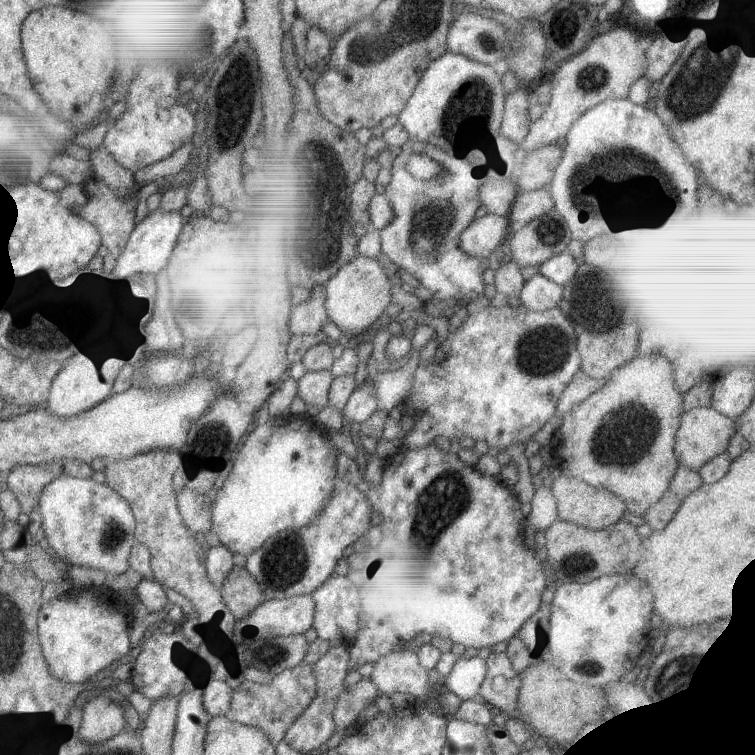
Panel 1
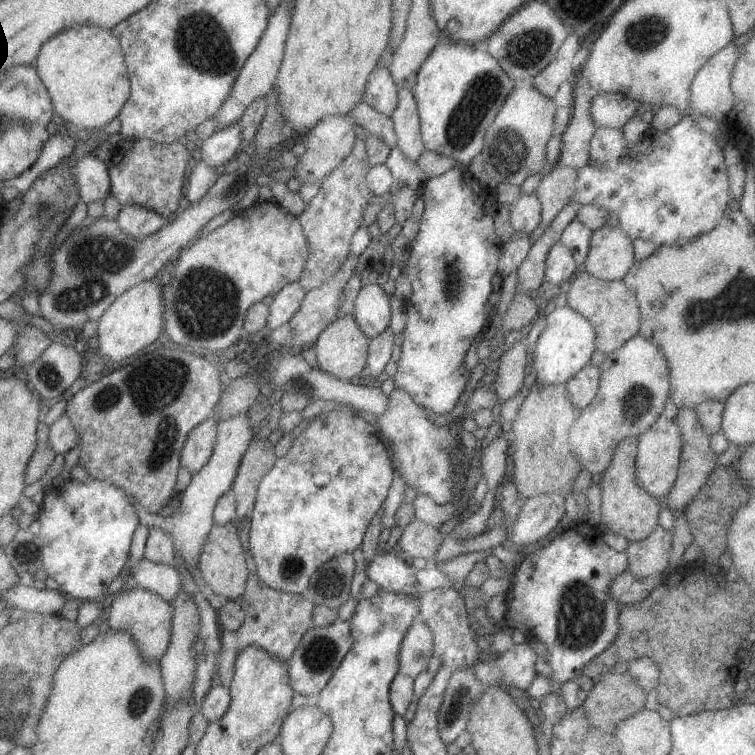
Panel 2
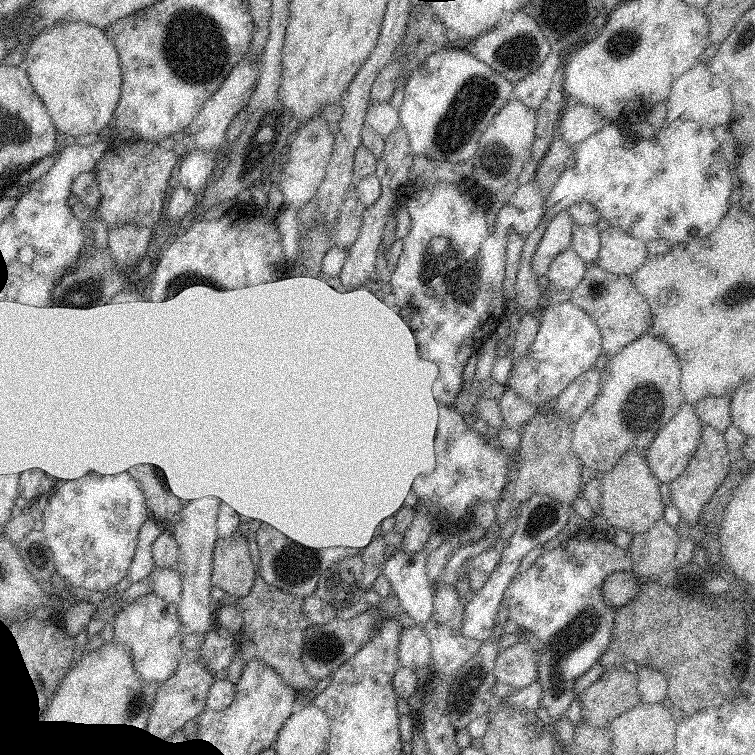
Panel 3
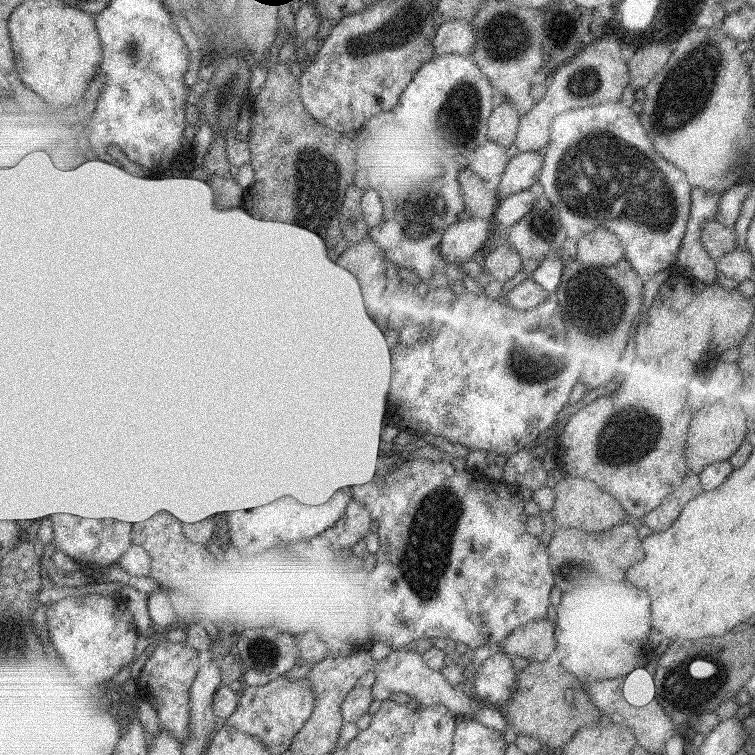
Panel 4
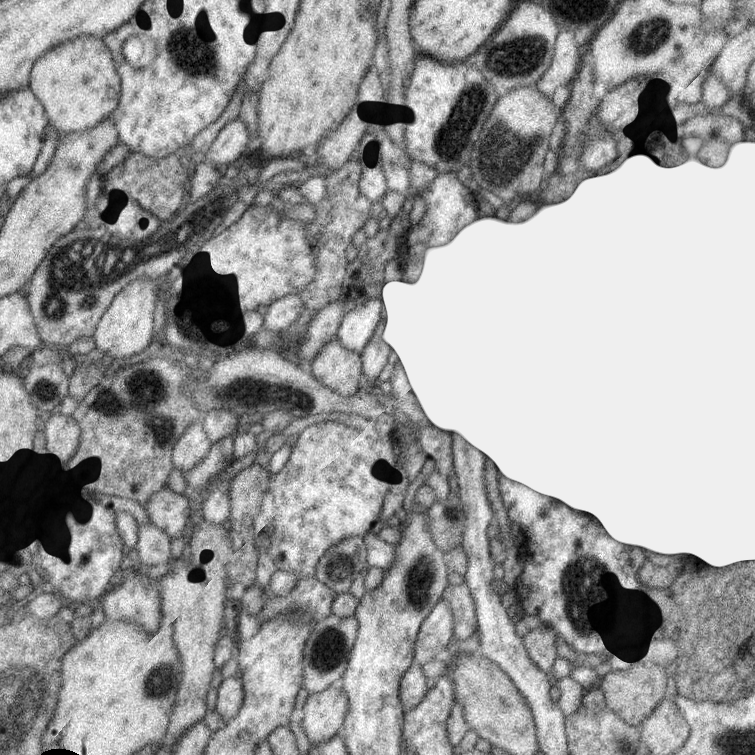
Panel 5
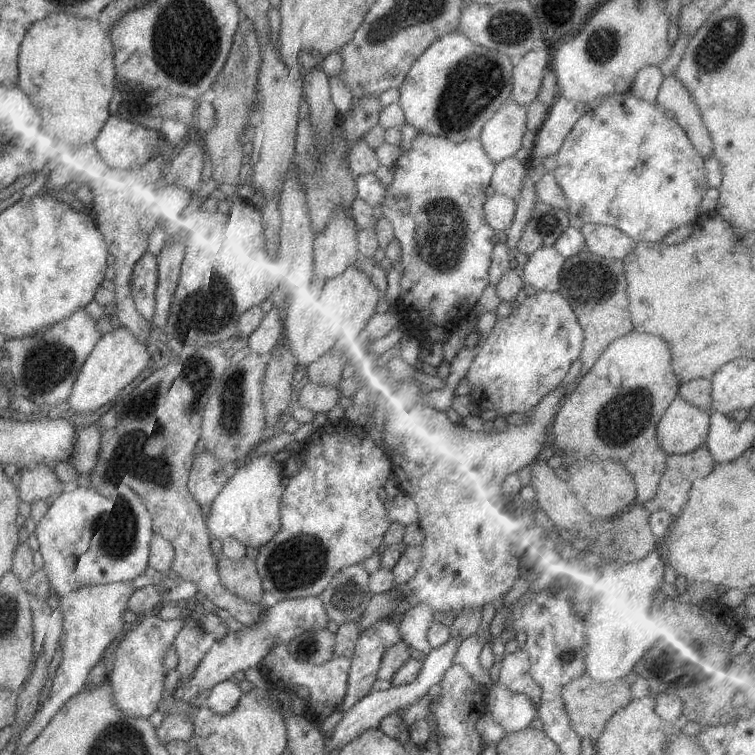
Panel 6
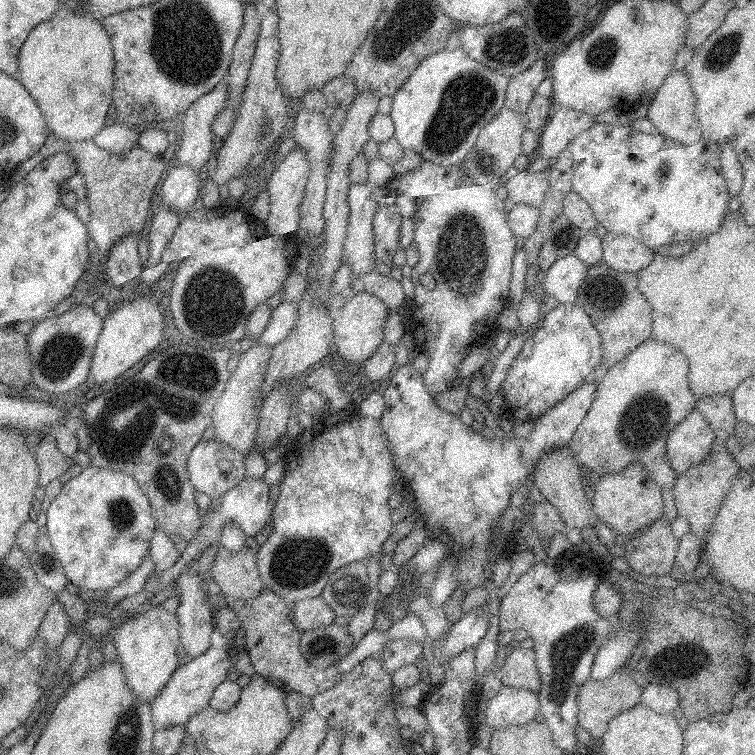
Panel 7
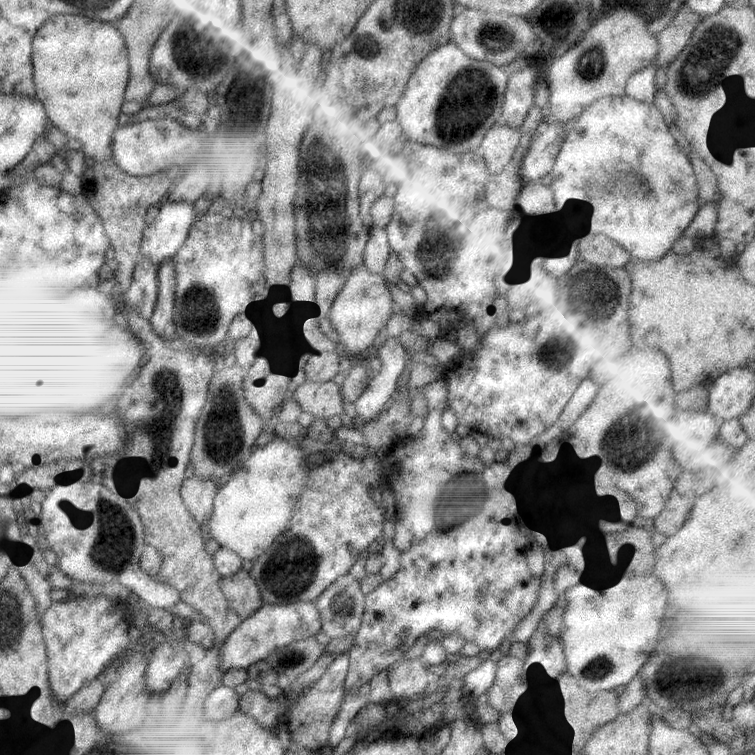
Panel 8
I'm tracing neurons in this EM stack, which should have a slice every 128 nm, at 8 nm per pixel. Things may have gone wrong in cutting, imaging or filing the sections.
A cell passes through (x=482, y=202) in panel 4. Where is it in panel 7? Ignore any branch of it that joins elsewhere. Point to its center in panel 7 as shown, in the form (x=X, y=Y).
(x=532, y=189)

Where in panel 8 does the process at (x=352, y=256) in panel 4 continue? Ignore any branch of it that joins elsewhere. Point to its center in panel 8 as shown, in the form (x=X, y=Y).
(x=361, y=309)

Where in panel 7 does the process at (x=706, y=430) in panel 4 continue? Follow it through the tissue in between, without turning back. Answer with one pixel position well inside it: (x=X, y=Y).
(x=693, y=439)

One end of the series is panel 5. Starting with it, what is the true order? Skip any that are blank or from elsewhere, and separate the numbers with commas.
5, 2, 3, 7, 6, 8, 1, 4

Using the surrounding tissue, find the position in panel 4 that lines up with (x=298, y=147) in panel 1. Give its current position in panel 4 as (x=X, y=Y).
(x=292, y=145)

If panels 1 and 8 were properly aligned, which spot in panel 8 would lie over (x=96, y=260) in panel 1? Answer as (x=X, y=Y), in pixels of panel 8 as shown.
(x=101, y=264)

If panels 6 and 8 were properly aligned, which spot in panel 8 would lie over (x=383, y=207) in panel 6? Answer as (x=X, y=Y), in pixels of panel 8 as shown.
(x=391, y=226)

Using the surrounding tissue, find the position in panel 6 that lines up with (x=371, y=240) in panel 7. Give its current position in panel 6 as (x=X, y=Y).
(x=354, y=229)

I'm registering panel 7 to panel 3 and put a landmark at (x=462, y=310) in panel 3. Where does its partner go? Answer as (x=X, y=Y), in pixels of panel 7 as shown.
(x=467, y=311)

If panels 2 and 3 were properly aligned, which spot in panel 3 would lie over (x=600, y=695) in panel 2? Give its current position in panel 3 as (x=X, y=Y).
(x=609, y=690)

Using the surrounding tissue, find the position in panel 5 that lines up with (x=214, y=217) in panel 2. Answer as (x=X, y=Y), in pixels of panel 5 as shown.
(x=205, y=226)

